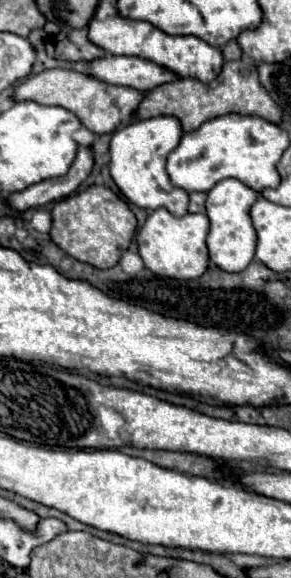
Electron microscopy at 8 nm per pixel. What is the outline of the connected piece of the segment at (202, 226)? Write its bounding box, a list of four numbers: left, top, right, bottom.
[136,208,208,280]

